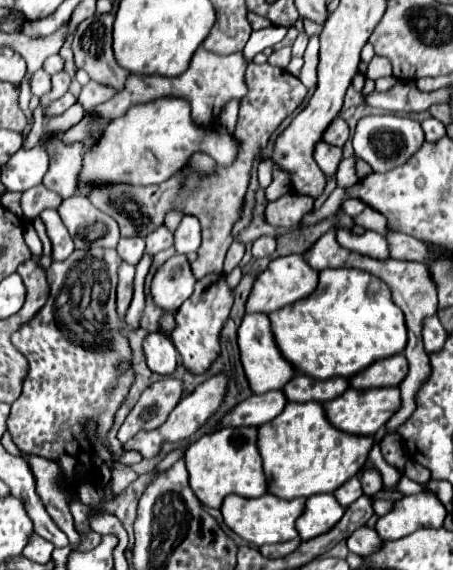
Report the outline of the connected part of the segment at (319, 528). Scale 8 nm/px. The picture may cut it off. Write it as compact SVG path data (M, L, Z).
M317 494L307 498L303 514L297 518L295 528L301 540L315 538L331 530L343 516L343 508L337 504L333 494Z

